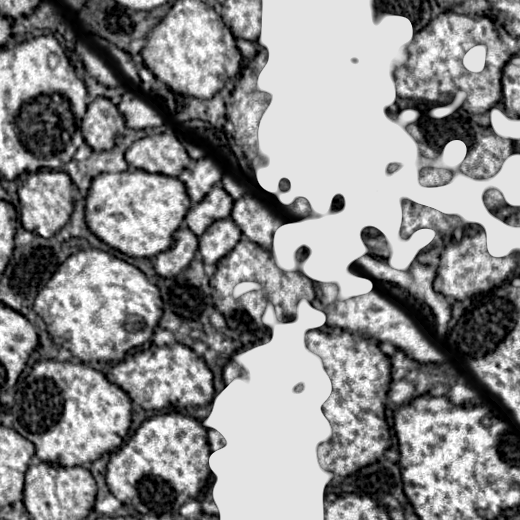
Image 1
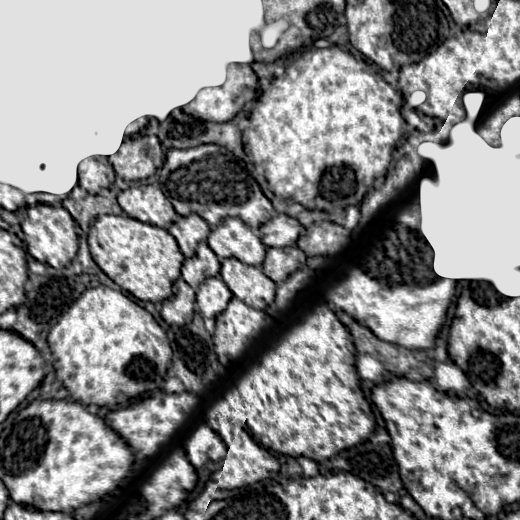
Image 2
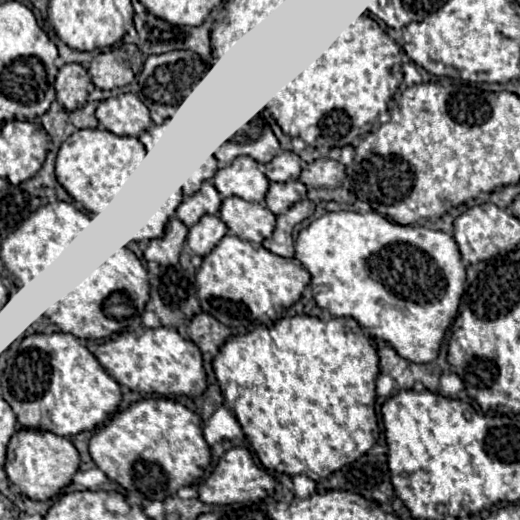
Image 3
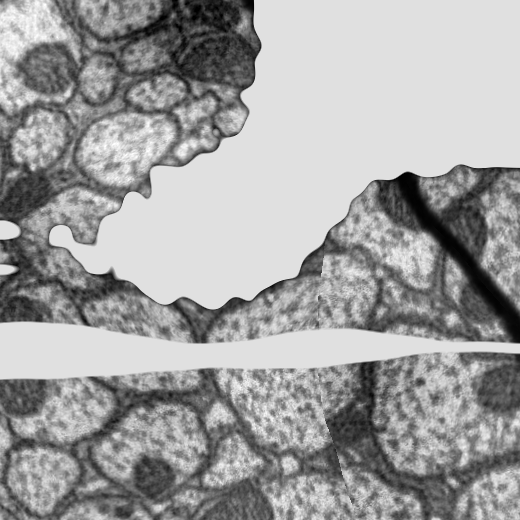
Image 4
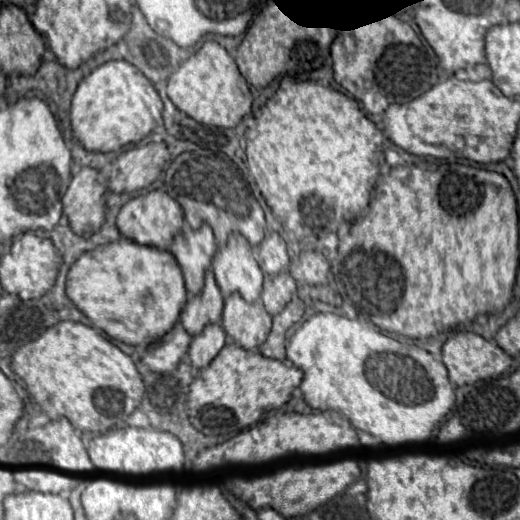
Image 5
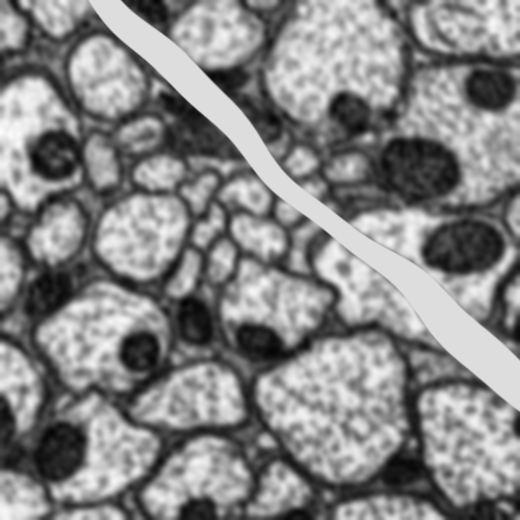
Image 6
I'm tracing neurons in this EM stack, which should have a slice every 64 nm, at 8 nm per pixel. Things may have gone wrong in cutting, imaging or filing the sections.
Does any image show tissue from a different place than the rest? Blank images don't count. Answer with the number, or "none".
none

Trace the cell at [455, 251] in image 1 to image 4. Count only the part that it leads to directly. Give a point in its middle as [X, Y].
[440, 183]

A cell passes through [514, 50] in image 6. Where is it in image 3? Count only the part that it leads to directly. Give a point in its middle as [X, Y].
[479, 36]

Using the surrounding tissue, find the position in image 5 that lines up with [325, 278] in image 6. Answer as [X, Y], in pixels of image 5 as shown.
[298, 360]

